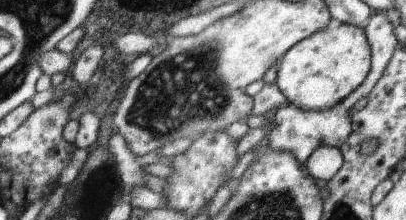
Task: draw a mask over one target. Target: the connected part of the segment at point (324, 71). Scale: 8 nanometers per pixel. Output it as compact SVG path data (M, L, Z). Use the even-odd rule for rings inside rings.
M332 20L323 30L311 34L308 38L303 38L301 42L291 46L283 54L275 84L291 105L309 111L330 110L361 86L365 78L367 78L370 69L371 52L364 29L359 26L338 23L337 20Z

